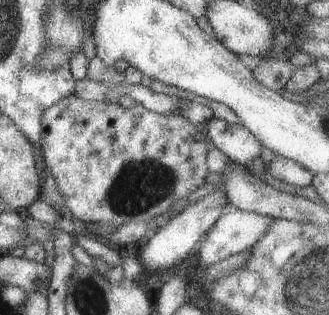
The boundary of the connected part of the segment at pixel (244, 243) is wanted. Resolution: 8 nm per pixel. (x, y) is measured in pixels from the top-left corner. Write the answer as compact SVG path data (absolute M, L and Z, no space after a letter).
M230 207L206 234L206 240L196 247L196 262L207 268L229 256L252 248L266 230L276 222L272 216L246 212Z

